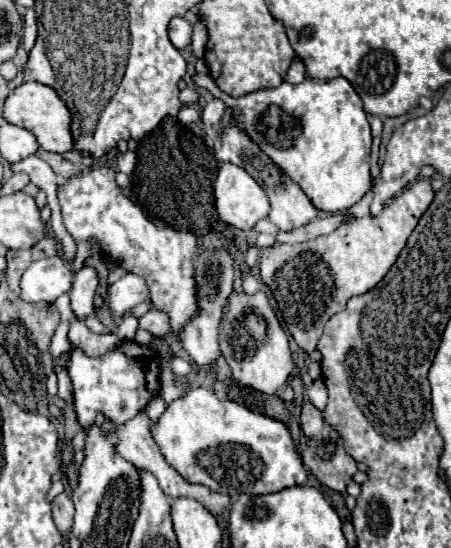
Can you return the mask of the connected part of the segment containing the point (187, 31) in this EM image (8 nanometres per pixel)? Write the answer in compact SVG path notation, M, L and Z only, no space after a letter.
M172 18L168 30L170 30L170 42L174 44L174 48L182 50L182 48L186 48L190 44L192 26L184 18Z

